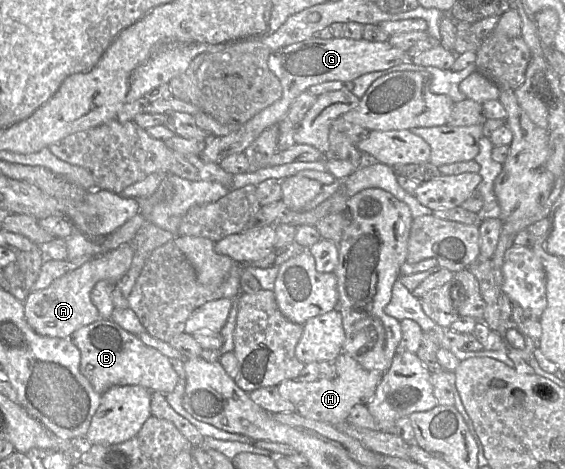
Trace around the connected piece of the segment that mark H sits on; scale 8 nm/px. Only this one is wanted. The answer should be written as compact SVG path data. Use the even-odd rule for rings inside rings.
M342 352L335 360L336 376L332 379L319 378L313 382L297 379L283 380L277 385L280 395L295 406L299 415L333 426L340 426L348 419L355 405L367 405L374 397L384 373L364 369L350 355Z

